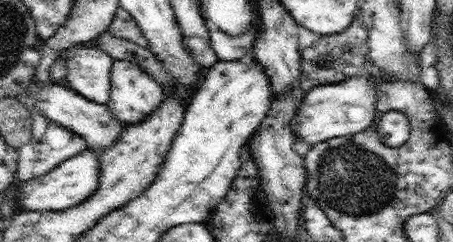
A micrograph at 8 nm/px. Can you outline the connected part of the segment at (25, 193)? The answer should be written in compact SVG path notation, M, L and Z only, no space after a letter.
M86 149L58 164L46 176L30 178L25 185L19 186L19 208L30 211L68 210L88 200L96 192L98 182L100 182L100 159L94 150Z

